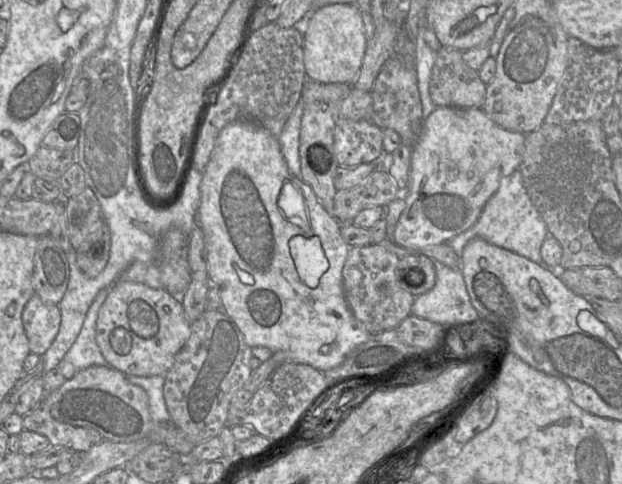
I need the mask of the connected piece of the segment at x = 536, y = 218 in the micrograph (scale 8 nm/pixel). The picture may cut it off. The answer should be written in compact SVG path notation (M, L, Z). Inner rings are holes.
M520 170L501 179L496 193L485 204L477 222L468 230L445 242L461 259L464 247L473 238L479 237L488 243L523 256L545 269L551 269L540 253L542 243L549 235L547 226L533 206L523 184Z

